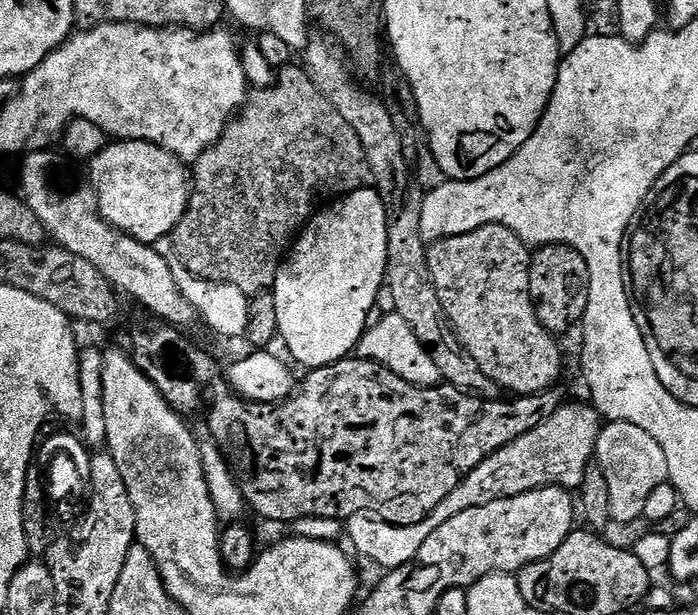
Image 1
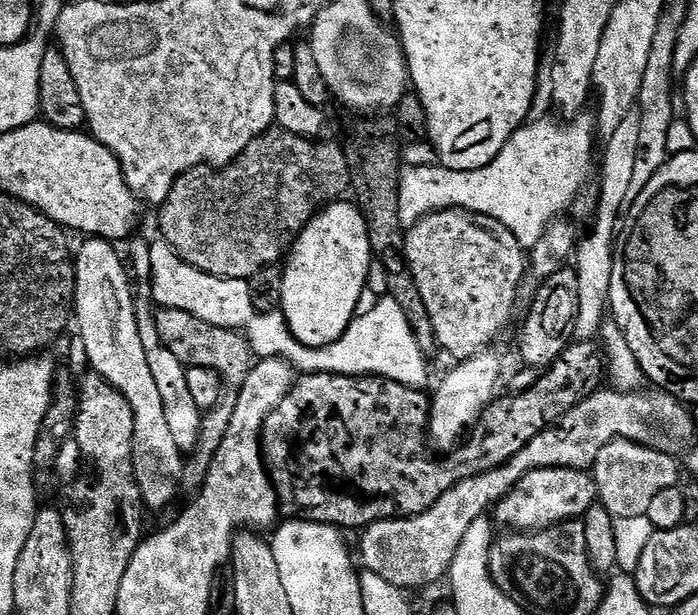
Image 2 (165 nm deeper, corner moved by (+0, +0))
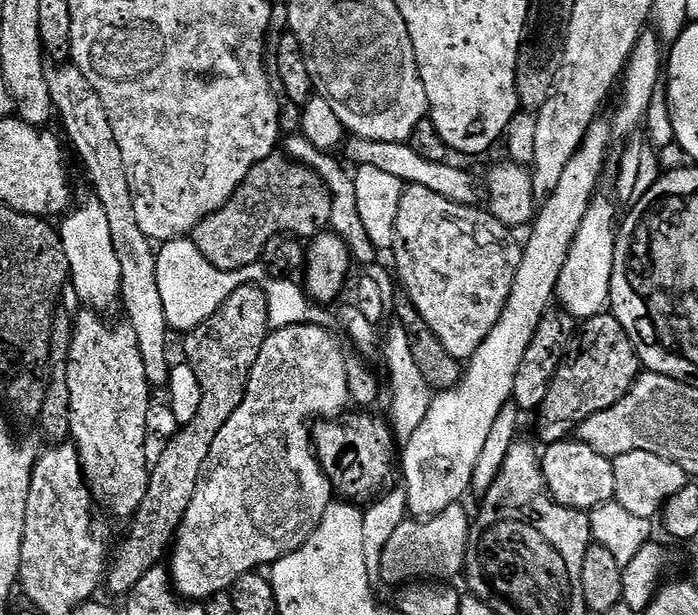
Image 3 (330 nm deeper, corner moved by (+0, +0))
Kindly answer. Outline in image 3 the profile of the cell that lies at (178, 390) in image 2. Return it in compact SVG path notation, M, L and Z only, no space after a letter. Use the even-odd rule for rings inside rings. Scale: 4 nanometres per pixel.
M60 62L52 67L46 71L52 107L58 120L64 123L64 128L68 131L85 170L88 171L88 180L96 191L93 192L95 199L100 200L102 210L106 210L106 222L110 222L110 238L114 238L114 254L118 254L118 262L122 266L122 308L128 311L127 319L138 338L138 350L142 350L142 362L146 366L148 383L152 386L167 385L170 371L170 327L156 277L157 253L154 251L153 241L149 240L146 234L142 234L138 218L134 218L130 182L126 178L122 150L118 150L118 142L114 139L114 126L110 126L106 106L102 106L102 98L98 98L94 86L86 82L86 74L82 74L82 70L78 70L71 62Z

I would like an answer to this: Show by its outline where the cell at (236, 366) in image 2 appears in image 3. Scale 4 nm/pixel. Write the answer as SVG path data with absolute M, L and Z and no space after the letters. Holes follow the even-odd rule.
M246 284L234 290L209 320L183 337L185 361L193 373L198 374L202 386L202 406L198 406L196 417L179 429L180 433L161 450L160 457L157 460L155 457L151 465L146 498L142 498L142 506L138 506L130 521L132 529L121 542L116 557L113 560L111 557L106 572L106 588L108 584L110 595L127 597L128 592L142 582L142 574L157 567L163 556L165 559L196 493L206 454L210 454L218 430L222 430L230 414L238 410L244 387L248 385L248 375L254 362L258 362L258 354L269 331L266 294L261 285Z

